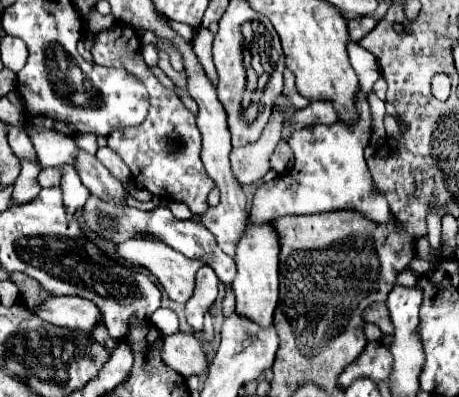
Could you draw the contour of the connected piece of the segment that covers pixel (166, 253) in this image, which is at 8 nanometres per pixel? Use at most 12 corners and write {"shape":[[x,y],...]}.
{"shape":[[140,239],[120,243],[120,257],[148,269],[168,297],[186,303],[196,271],[164,243]]}

